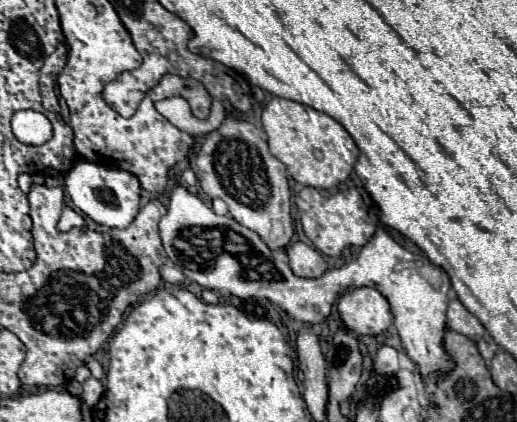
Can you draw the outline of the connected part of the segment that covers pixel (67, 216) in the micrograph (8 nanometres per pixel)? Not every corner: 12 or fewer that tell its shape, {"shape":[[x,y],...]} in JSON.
{"shape":[[64,206],[58,228],[68,232],[70,228],[84,226],[74,208]]}

